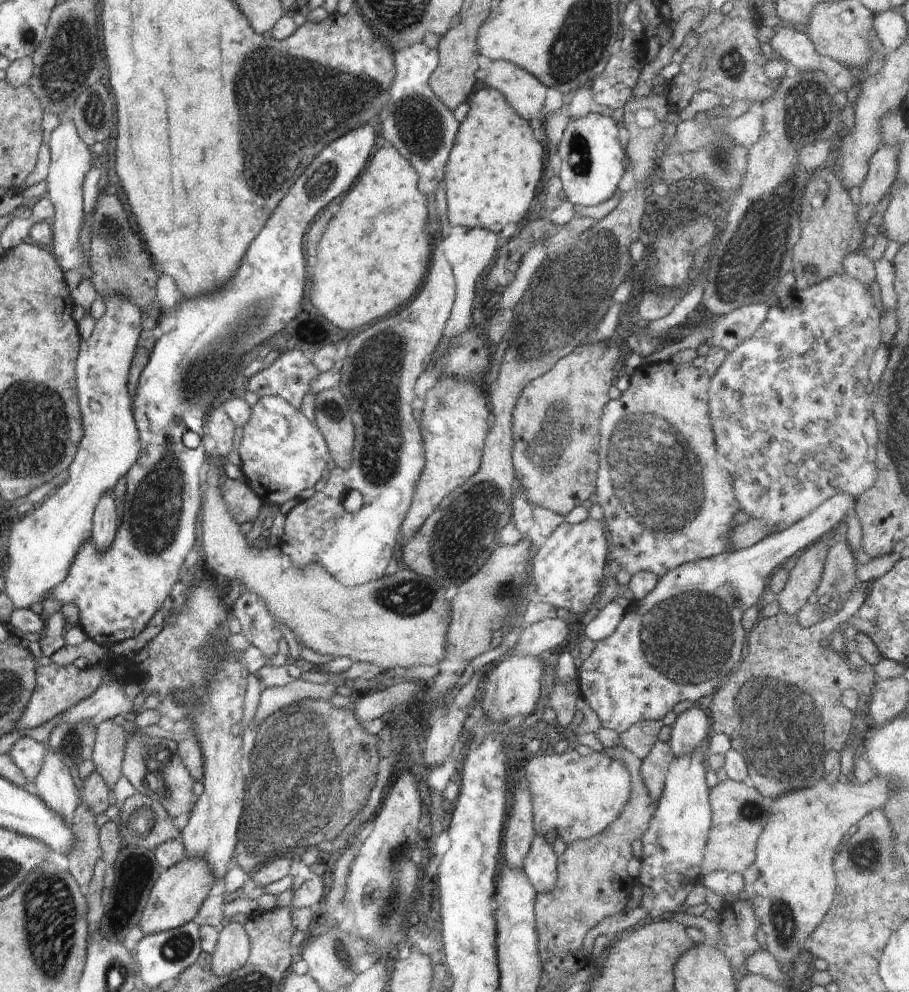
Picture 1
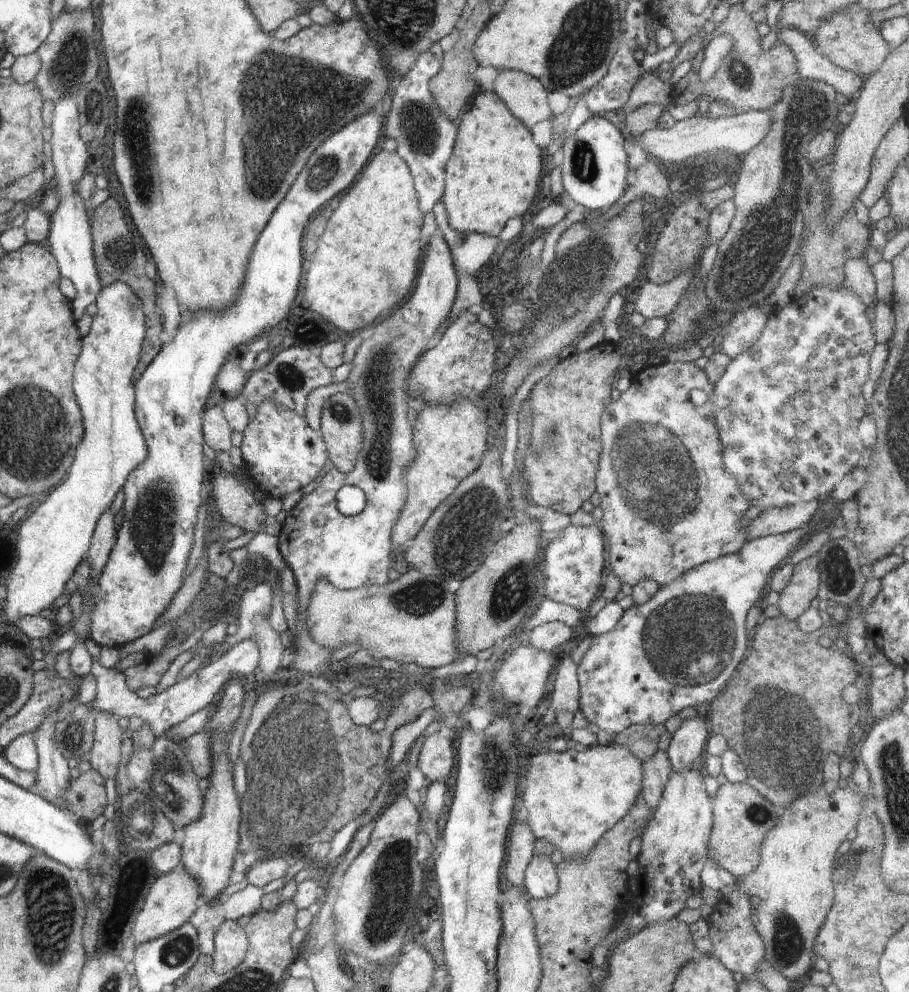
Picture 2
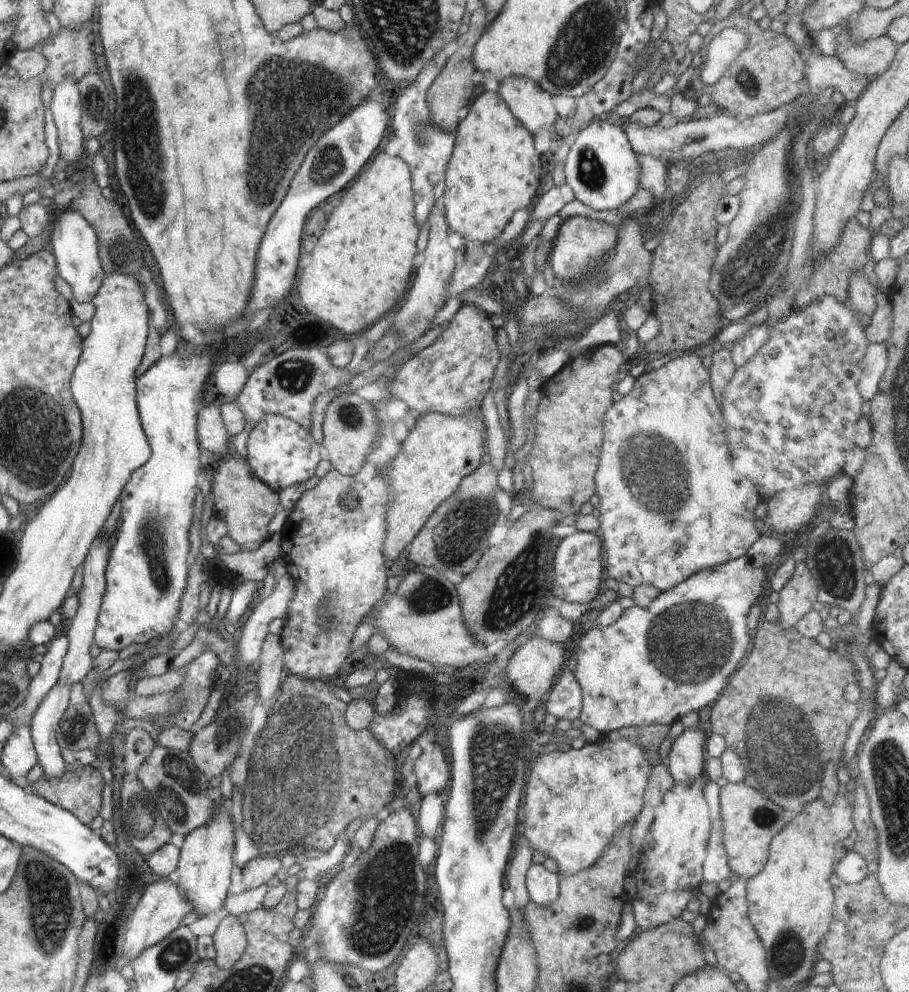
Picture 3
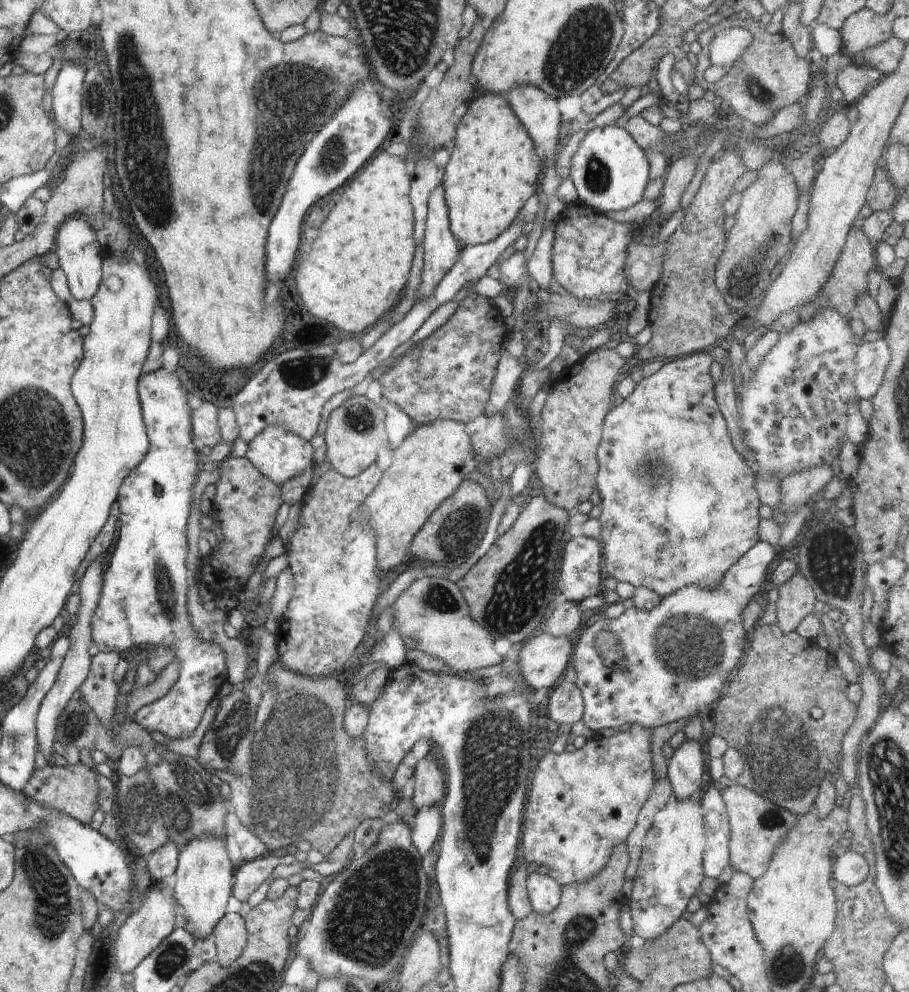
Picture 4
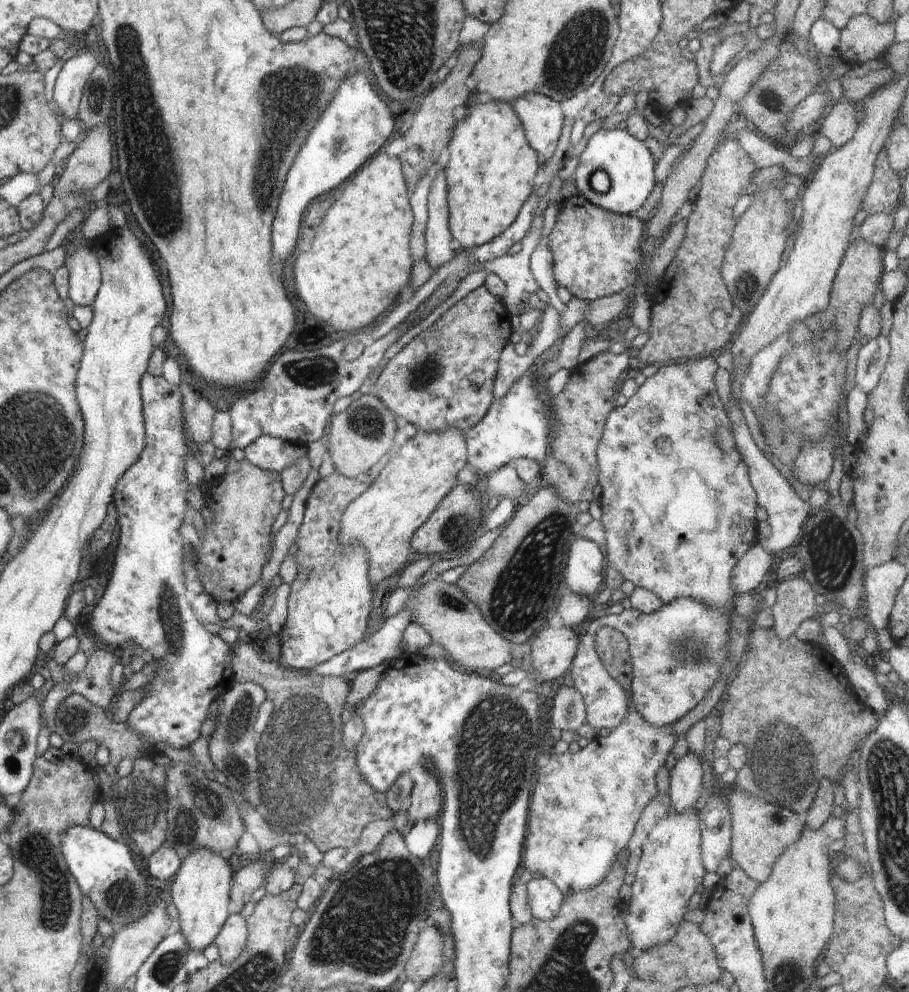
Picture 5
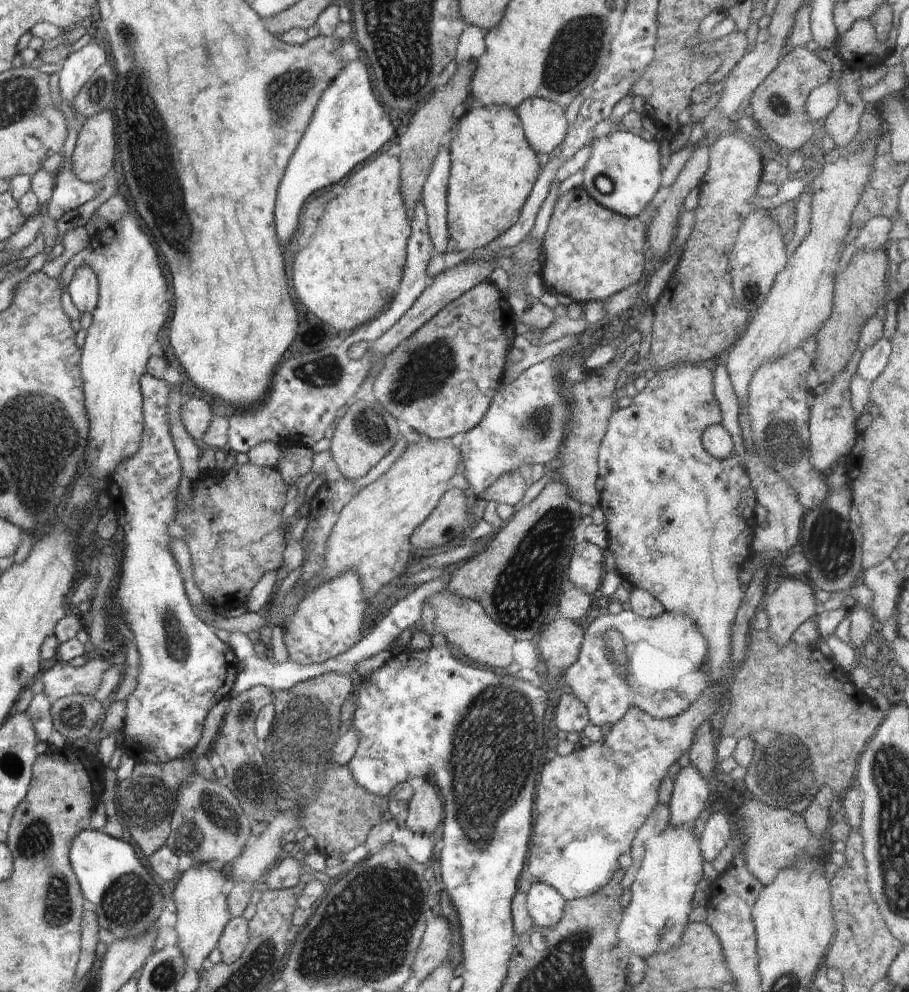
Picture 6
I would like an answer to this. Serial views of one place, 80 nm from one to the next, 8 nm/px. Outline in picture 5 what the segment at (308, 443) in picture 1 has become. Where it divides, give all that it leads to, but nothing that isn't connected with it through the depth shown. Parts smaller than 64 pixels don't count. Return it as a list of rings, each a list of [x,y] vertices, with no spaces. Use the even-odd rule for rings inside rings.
[[[266,434],[244,449],[248,462],[275,473],[281,473],[296,464],[301,458],[307,456],[307,451],[307,446]]]

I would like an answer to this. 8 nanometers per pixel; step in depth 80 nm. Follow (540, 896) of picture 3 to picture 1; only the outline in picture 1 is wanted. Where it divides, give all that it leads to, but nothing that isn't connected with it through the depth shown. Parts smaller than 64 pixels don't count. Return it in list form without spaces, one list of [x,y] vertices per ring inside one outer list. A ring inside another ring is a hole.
[[[536,834],[522,868],[536,894],[550,892],[556,886],[557,858],[553,846],[546,842],[544,836]]]

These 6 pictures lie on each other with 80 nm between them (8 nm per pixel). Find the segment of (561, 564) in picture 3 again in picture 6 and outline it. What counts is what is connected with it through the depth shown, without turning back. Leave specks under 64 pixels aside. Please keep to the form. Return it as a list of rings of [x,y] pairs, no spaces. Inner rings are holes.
[[[583,541],[574,545],[568,566],[568,578],[575,587],[590,596],[599,597],[602,576],[605,571],[604,551],[596,544]]]

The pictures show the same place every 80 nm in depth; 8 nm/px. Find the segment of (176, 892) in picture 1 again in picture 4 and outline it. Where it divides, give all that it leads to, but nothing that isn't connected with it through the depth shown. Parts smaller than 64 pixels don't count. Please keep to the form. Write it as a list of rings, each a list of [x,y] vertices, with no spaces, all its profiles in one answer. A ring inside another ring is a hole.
[[[156,888],[148,891],[143,898],[140,908],[131,914],[120,927],[119,935],[116,941],[116,966],[122,974],[132,972],[140,961],[148,956],[162,941],[172,934],[175,923],[175,916],[178,907],[174,897],[168,897],[162,892],[162,889]]]

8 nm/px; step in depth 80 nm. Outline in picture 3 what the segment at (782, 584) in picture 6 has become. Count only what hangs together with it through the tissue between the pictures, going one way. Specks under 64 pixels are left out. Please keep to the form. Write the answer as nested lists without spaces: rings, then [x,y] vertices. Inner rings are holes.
[[[795,564],[794,575],[780,590],[780,601],[777,603],[782,628],[792,628],[813,610],[817,602],[815,578],[812,577],[806,564]]]

